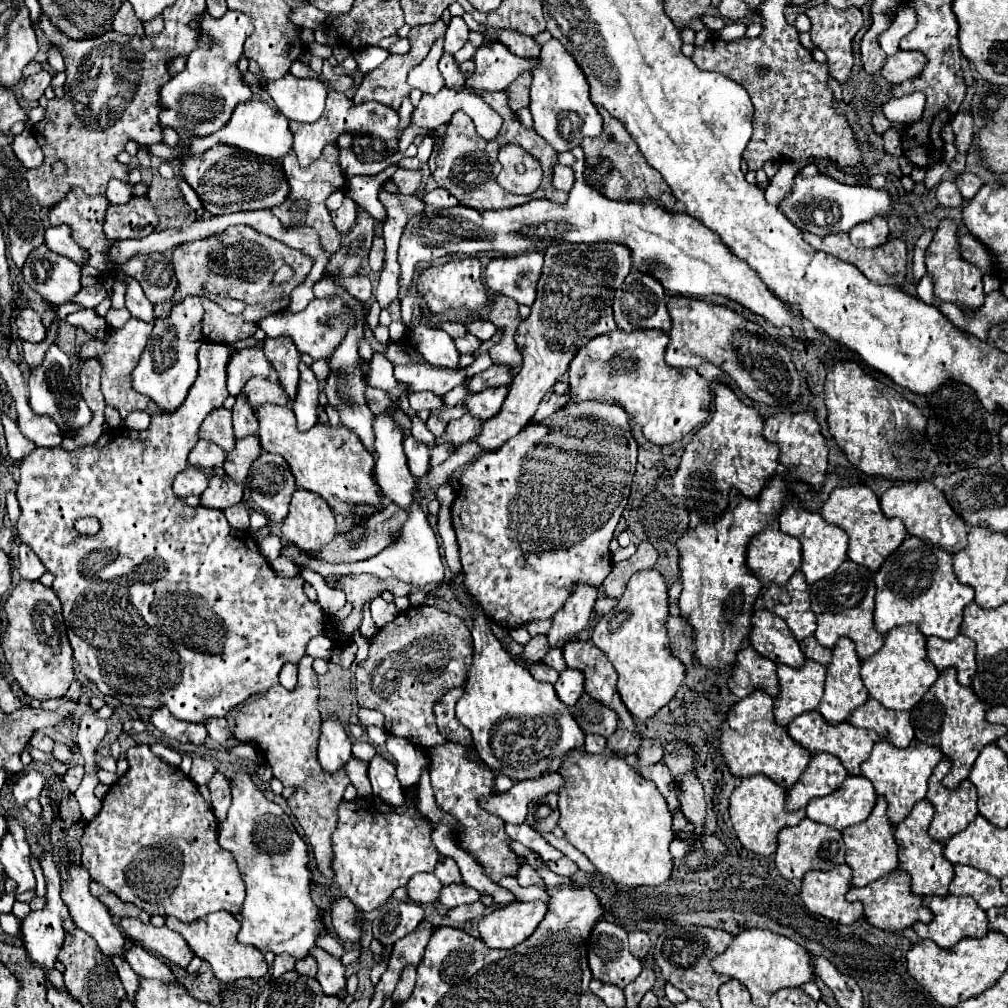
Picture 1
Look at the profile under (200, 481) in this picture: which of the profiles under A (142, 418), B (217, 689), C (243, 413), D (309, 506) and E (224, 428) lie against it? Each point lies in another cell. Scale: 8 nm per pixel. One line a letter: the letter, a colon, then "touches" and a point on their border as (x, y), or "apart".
A: apart
B: touches (173, 481)
C: apart
D: apart
E: apart

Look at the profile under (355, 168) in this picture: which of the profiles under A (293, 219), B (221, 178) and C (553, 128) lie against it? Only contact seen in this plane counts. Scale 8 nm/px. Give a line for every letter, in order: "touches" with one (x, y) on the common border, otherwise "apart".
A: touches (339, 166)
B: apart
C: apart

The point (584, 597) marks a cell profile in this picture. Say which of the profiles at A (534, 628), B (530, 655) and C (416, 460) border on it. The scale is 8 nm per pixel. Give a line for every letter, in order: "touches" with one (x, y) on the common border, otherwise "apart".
A: touches (550, 628)
B: touches (547, 642)
C: apart

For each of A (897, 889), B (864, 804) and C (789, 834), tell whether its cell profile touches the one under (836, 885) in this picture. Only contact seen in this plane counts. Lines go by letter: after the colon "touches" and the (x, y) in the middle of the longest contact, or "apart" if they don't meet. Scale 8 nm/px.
A: touches (855, 901)
B: apart
C: touches (821, 870)

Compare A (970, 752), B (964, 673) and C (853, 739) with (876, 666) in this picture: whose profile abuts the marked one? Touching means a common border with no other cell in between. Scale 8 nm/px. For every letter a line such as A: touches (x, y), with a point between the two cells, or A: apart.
A: touches (926, 692)
B: touches (929, 658)
C: apart

